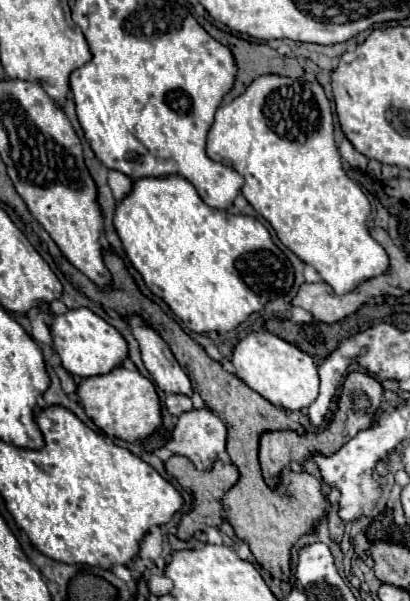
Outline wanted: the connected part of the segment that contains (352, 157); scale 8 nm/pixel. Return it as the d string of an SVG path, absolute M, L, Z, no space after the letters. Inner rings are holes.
M344 138L342 142L340 142L340 154L342 154L342 158L350 164L350 166L354 166L354 168L360 168L360 170L366 170L366 164L368 164L368 158L366 156L362 156L352 144L350 144L350 140L348 138Z

